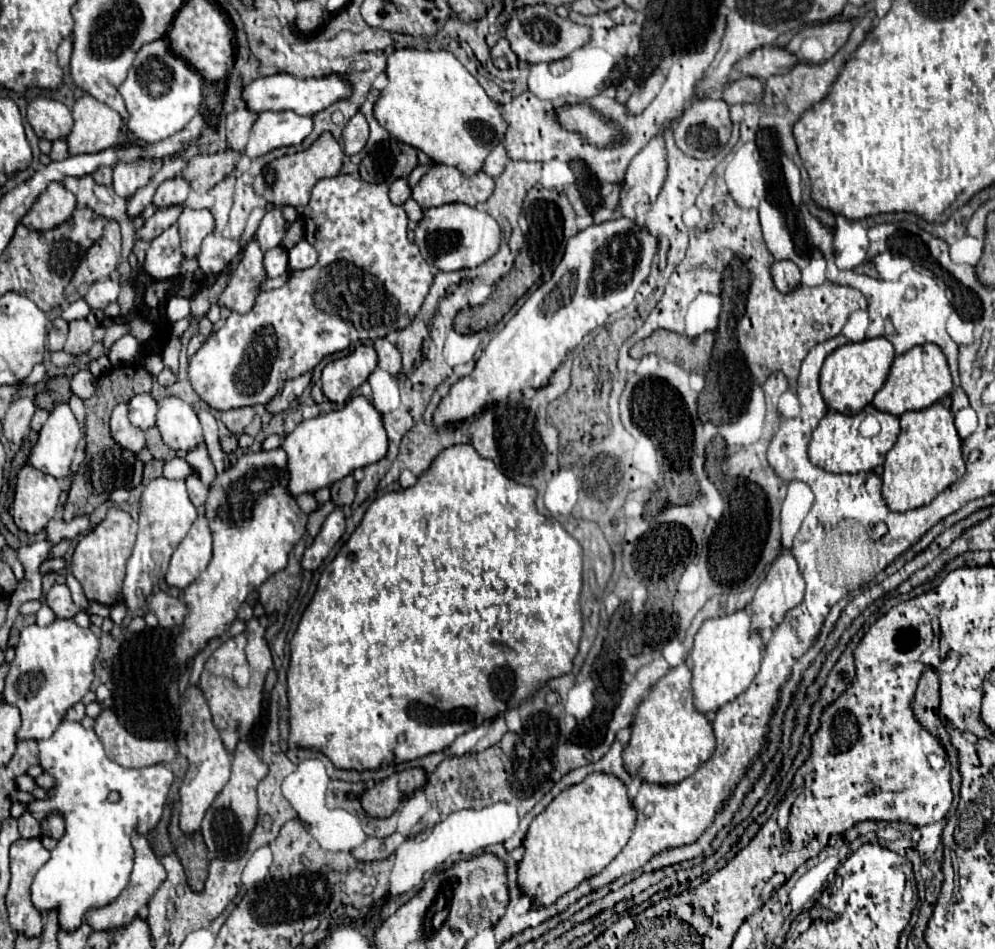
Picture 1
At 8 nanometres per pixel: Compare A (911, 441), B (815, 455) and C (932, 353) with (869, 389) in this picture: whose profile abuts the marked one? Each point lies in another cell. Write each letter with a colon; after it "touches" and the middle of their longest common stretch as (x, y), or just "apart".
A: apart
B: touches (847, 414)
C: touches (885, 380)

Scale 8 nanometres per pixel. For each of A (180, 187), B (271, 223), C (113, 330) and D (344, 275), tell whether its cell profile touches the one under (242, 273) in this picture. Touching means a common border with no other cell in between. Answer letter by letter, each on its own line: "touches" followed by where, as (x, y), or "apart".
A: apart
B: touches (259, 246)
C: apart
D: touches (250, 309)

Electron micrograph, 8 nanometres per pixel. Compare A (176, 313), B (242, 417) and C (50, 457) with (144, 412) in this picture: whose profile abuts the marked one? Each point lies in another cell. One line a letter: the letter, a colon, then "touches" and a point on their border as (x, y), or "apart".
A: apart
B: apart
C: apart

